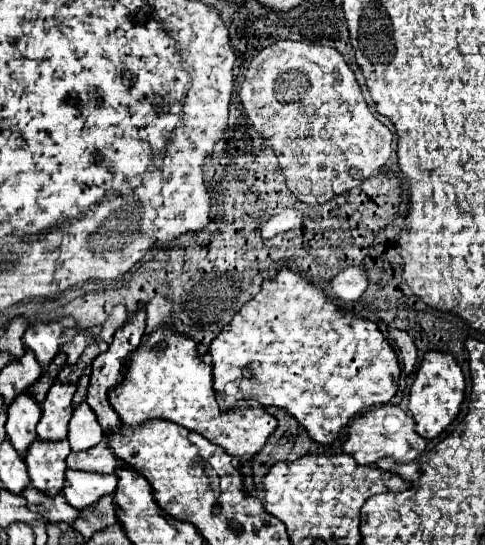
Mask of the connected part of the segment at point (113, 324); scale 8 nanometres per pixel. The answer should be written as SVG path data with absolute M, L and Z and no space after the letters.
M120 304L120 306L114 306L114 310L112 310L112 312L110 312L110 316L108 316L108 320L102 324L100 338L102 338L102 340L106 340L106 342L112 342L114 332L116 332L120 326L124 326L126 318L128 318L126 306L122 306L122 304Z

